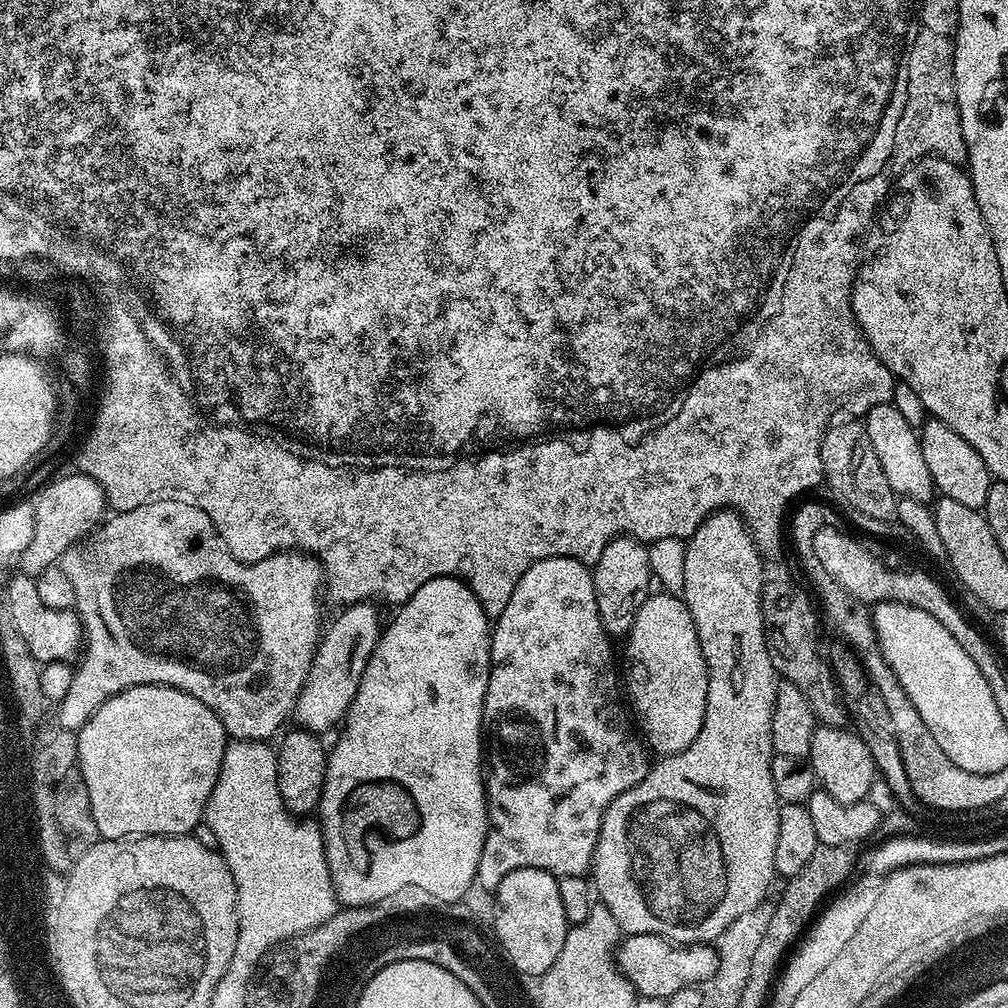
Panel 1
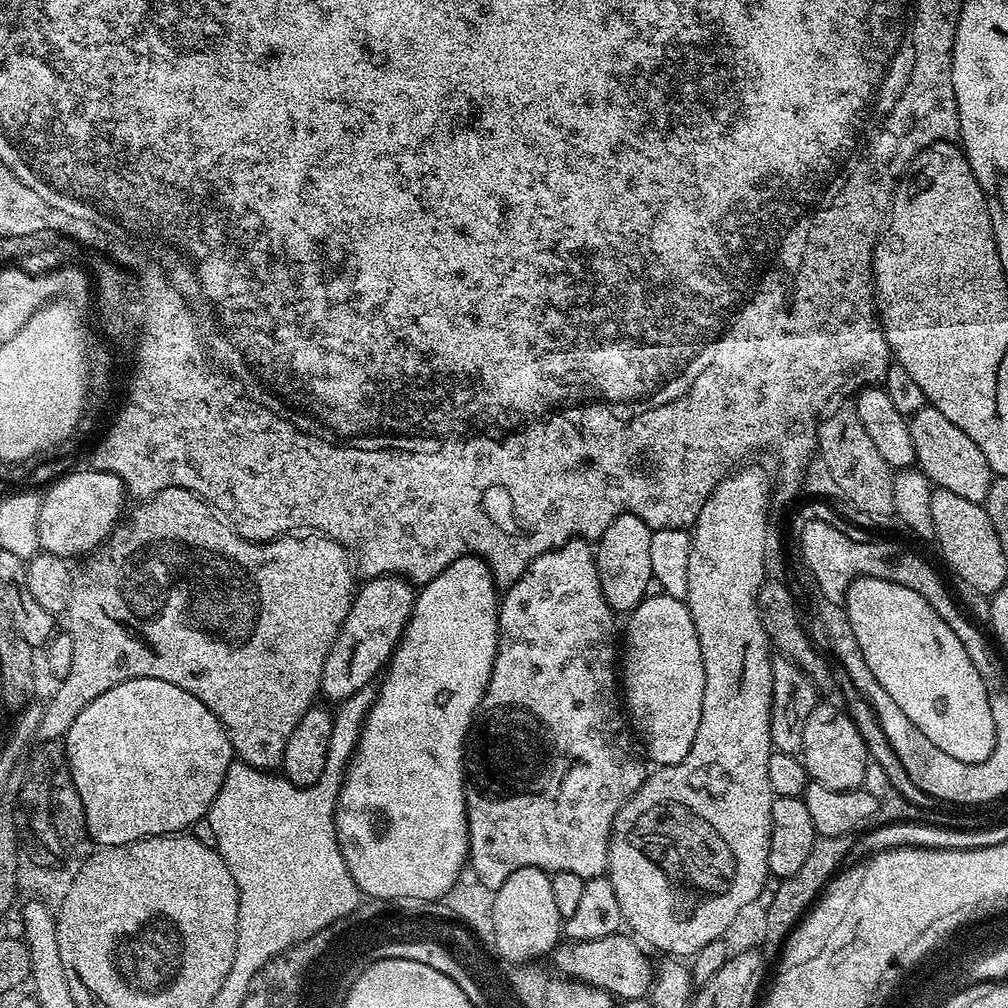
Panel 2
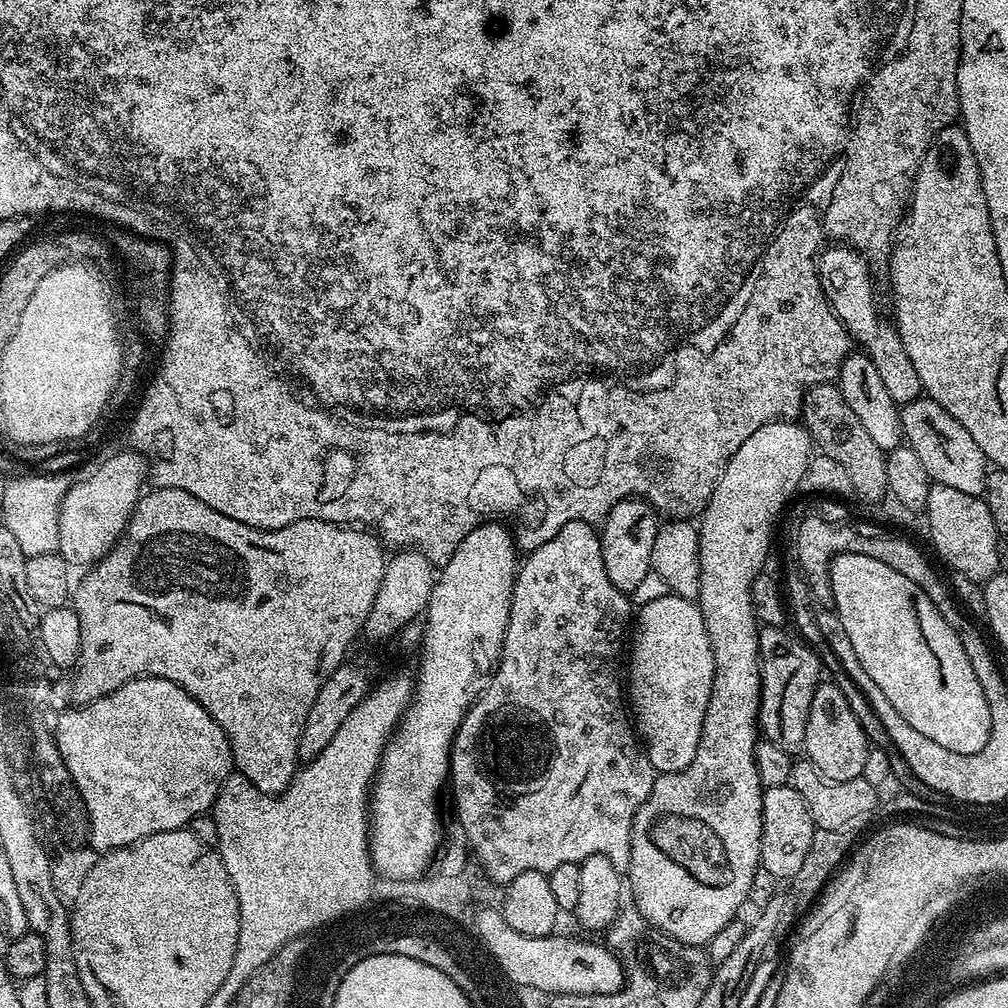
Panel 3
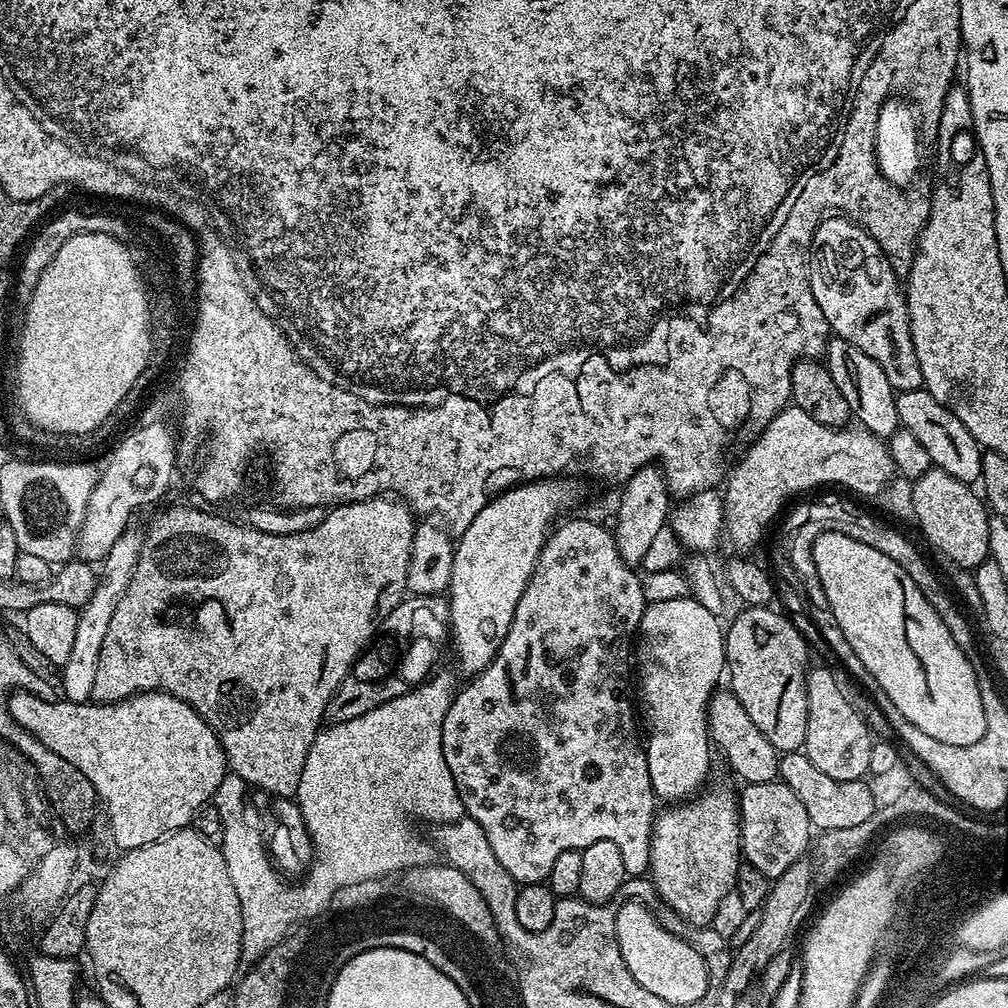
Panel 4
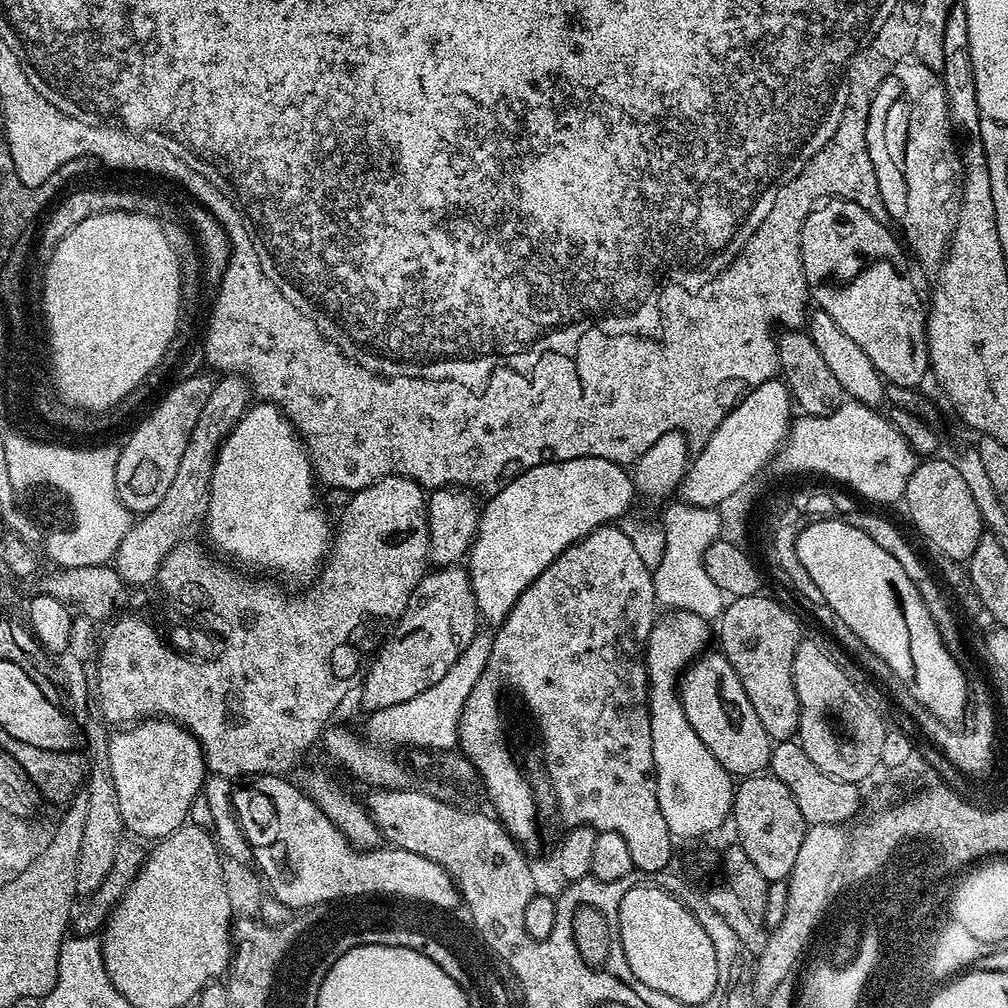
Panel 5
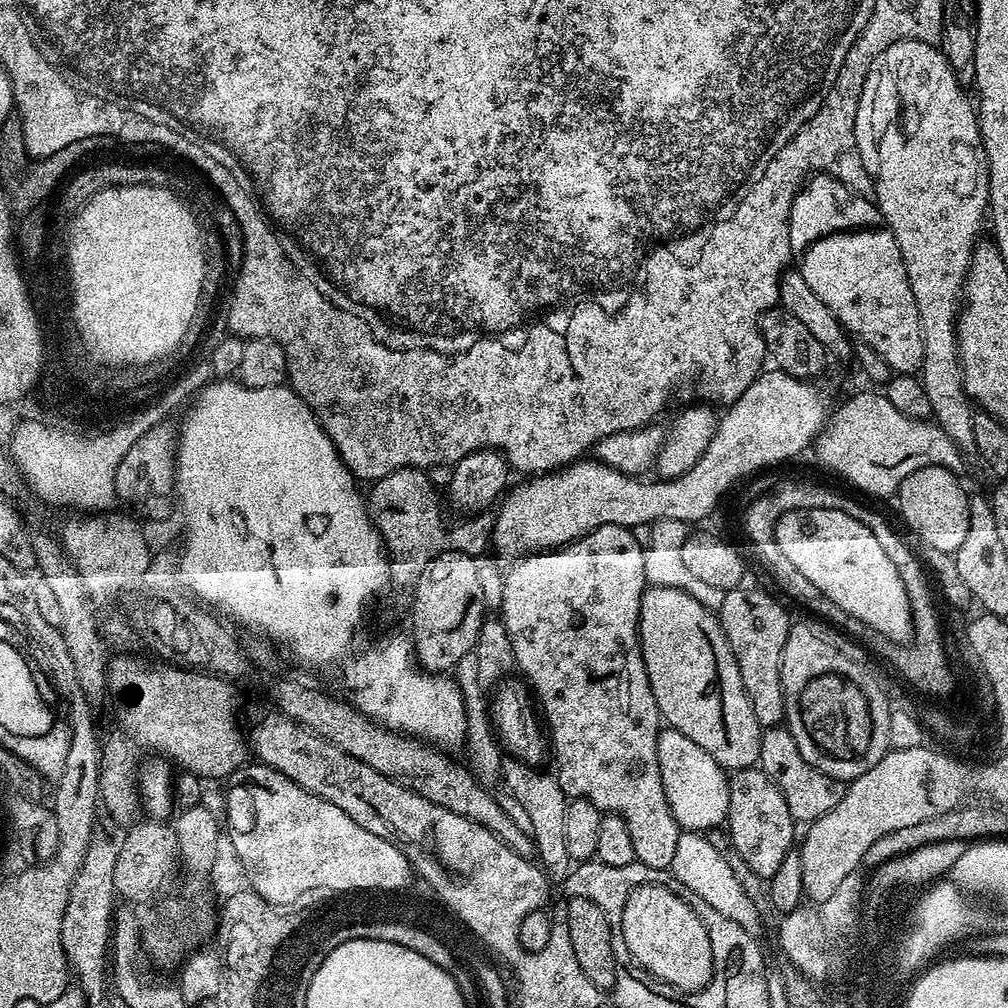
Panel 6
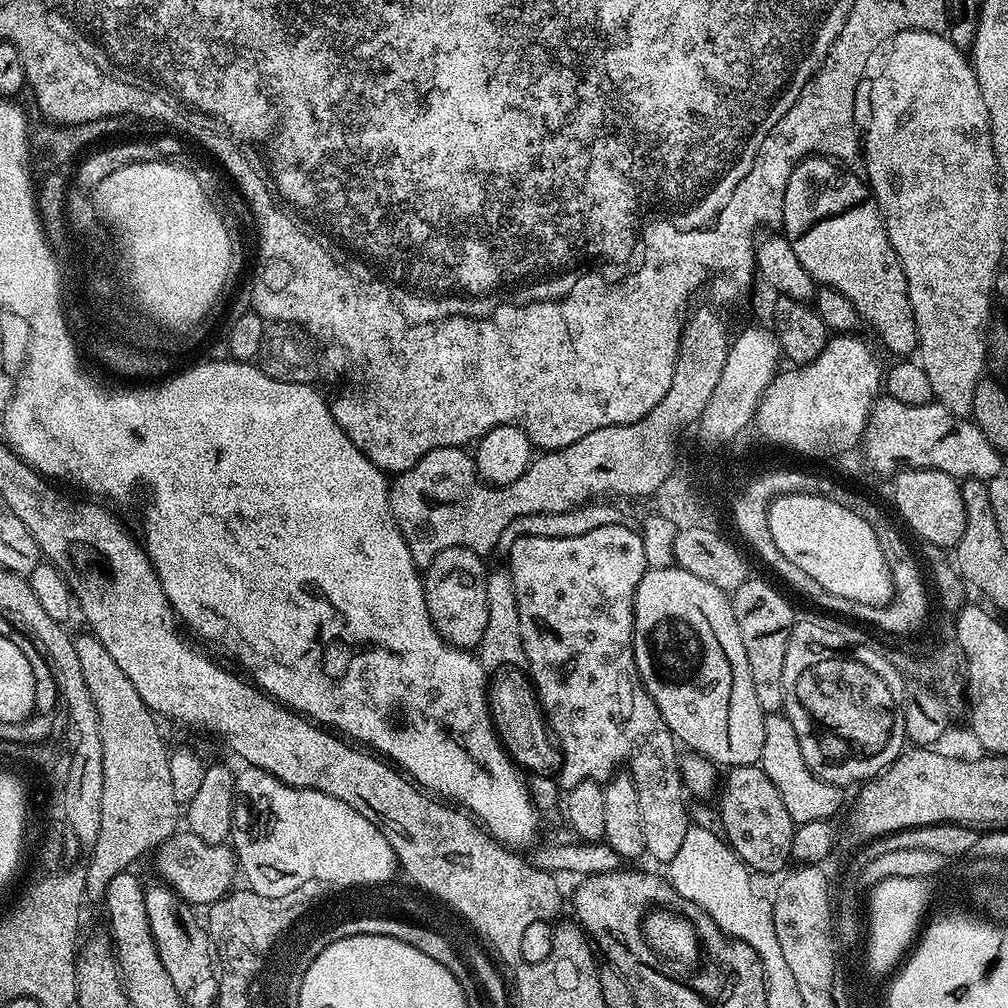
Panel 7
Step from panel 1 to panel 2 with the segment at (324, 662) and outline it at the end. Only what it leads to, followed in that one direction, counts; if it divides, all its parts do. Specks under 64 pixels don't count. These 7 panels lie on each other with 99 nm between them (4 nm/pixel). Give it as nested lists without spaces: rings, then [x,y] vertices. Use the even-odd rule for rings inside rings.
[[[373,576],[365,579],[357,587],[346,622],[334,646],[330,646],[330,654],[326,656],[326,666],[322,670],[322,682],[320,683],[323,699],[339,702],[350,698],[350,694],[358,694],[358,690],[369,687],[381,675],[382,669],[392,659],[392,653],[395,652],[400,642],[400,635],[403,634],[404,627],[407,626],[408,619],[412,616],[412,607],[415,604],[416,592],[413,585],[402,576]]]

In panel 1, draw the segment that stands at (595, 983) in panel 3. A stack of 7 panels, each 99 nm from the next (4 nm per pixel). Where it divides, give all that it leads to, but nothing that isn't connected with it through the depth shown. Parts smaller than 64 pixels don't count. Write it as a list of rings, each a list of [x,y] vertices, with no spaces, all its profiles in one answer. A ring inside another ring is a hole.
[[[625,935],[616,949],[616,967],[641,997],[667,1001],[670,994],[683,988],[703,986],[719,970],[719,954],[711,943],[678,944],[663,936]]]

